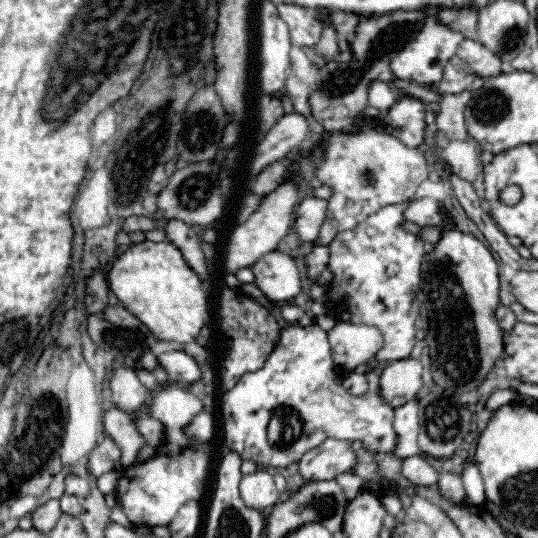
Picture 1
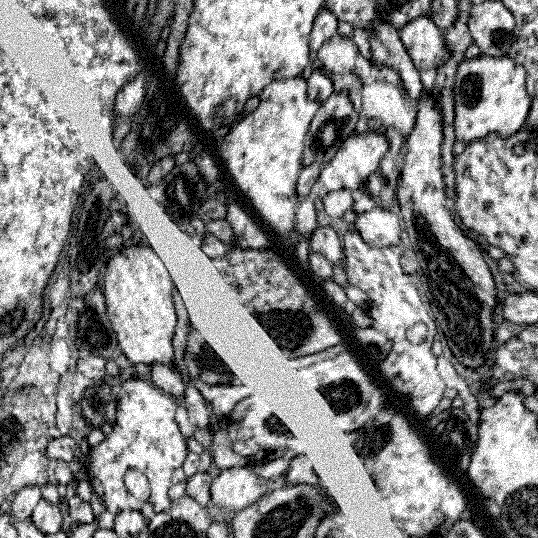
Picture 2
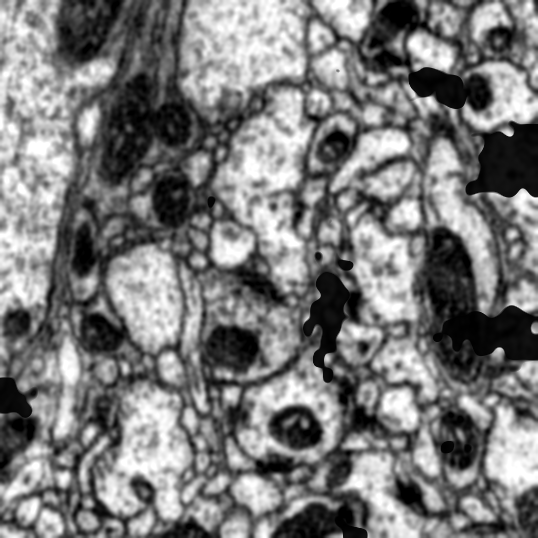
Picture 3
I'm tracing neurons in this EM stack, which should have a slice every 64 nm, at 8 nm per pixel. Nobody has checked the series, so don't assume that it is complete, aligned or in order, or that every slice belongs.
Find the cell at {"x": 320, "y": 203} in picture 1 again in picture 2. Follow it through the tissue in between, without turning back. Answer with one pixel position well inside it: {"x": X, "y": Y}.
{"x": 326, "y": 242}

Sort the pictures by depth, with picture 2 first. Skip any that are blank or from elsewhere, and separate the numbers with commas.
2, 3, 1

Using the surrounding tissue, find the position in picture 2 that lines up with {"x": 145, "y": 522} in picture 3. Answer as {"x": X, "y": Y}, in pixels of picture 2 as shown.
{"x": 139, "y": 516}

